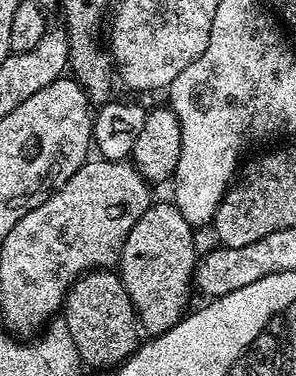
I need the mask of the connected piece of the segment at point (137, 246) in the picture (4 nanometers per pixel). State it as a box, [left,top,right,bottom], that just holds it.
[117,201,197,336]

